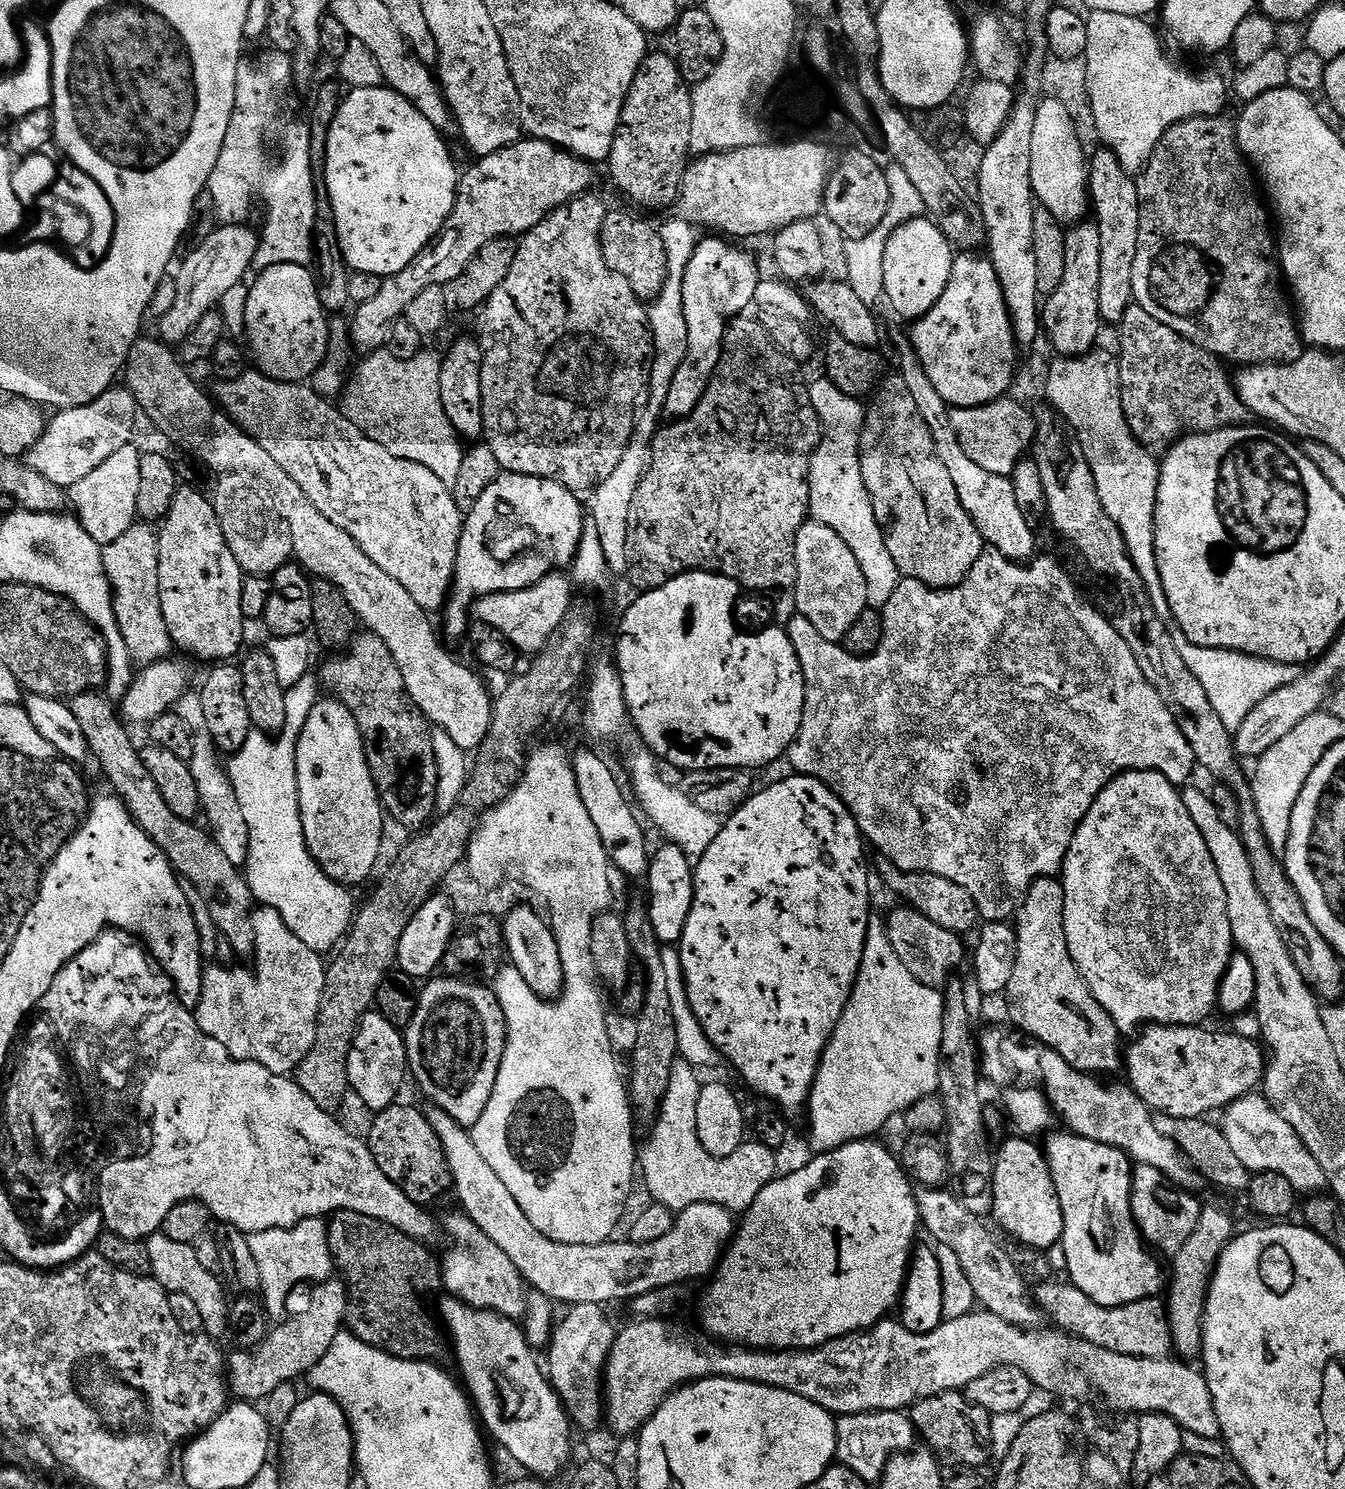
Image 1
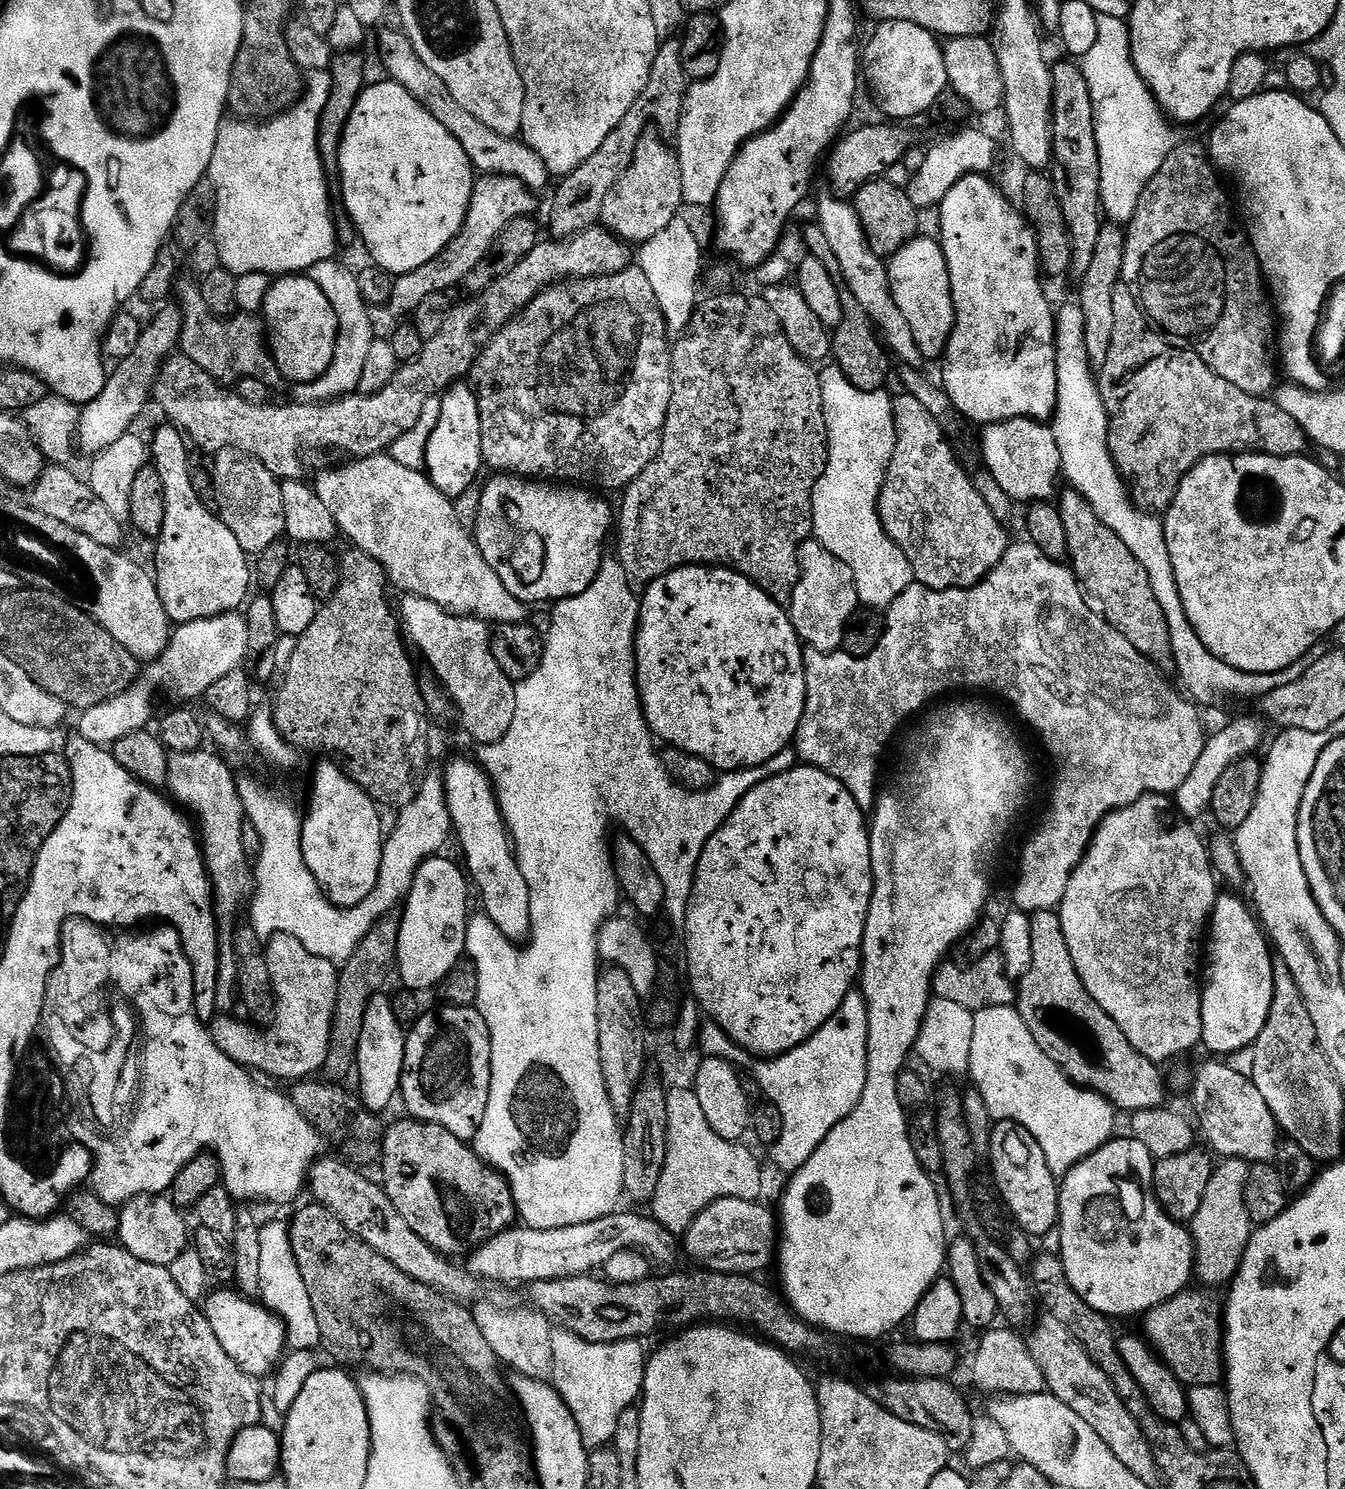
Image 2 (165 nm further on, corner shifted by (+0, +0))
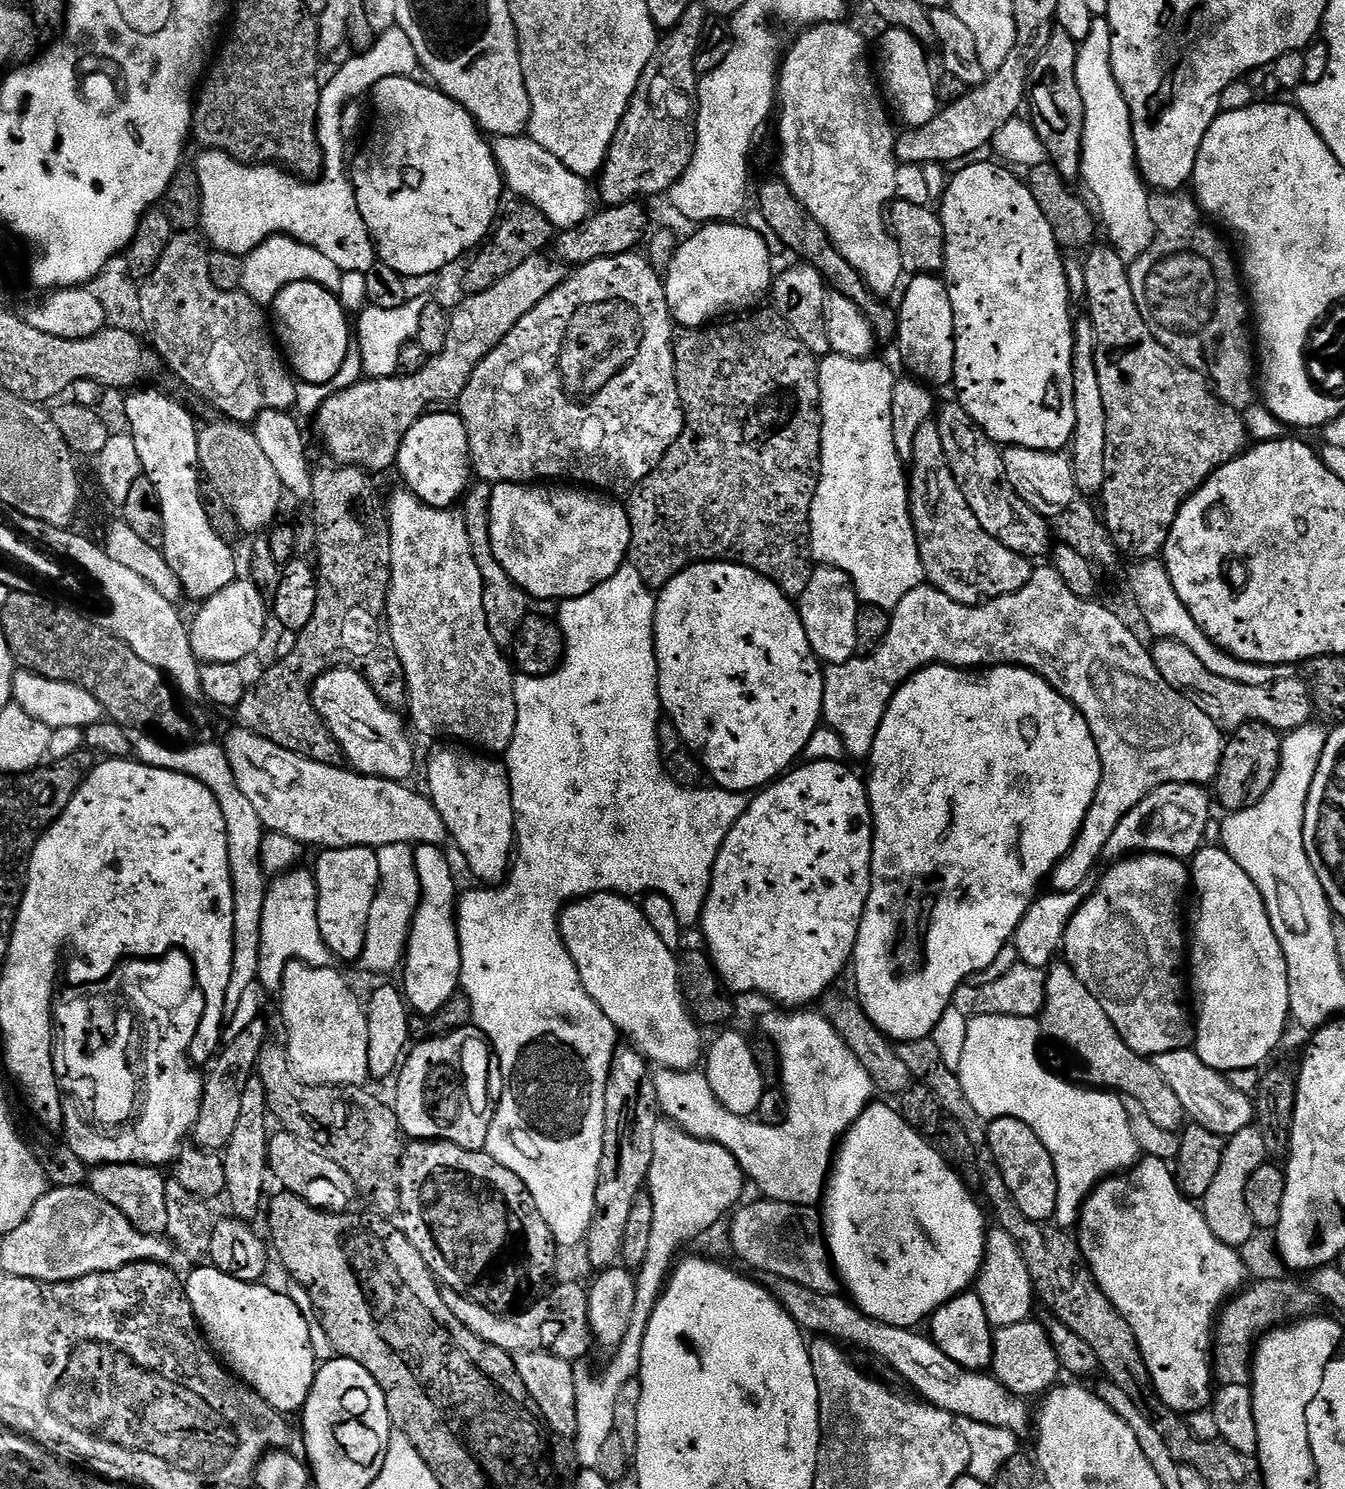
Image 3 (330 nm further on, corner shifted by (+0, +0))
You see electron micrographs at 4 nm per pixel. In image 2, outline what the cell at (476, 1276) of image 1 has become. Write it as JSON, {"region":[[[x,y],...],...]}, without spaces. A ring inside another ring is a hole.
{"region":[[[496,1304],[475,1305],[474,1315],[478,1330],[482,1330],[482,1338],[490,1342],[490,1350],[500,1359],[505,1369],[517,1376],[525,1376],[534,1380],[547,1381],[552,1375],[554,1366],[554,1342],[552,1333],[554,1325],[543,1314],[531,1306],[525,1308],[499,1308]]]}

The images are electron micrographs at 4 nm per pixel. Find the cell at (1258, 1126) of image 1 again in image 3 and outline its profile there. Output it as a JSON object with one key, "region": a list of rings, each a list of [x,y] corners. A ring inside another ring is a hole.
{"region":[[[1179,1048],[1155,1057],[1154,1063],[1158,1074],[1166,1078],[1170,1090],[1178,1094],[1178,1102],[1182,1102],[1184,1115],[1191,1123],[1200,1124],[1206,1130],[1225,1138],[1238,1134],[1238,1130],[1251,1128],[1254,1124],[1254,1100],[1240,1088],[1231,1084],[1229,1077],[1223,1072],[1214,1070],[1198,1058],[1194,1050]]]}

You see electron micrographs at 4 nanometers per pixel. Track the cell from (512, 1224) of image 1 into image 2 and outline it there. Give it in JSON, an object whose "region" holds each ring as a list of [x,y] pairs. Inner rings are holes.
{"region":[[[722,1198],[689,1226],[688,1231],[682,1236],[682,1252],[685,1257],[693,1260],[693,1265],[709,1272],[725,1272],[731,1276],[742,1276],[745,1274],[760,1274],[763,1268],[773,1267],[774,1261],[778,1256],[778,1216],[775,1211],[772,1212],[760,1200],[743,1200],[742,1198]]]}

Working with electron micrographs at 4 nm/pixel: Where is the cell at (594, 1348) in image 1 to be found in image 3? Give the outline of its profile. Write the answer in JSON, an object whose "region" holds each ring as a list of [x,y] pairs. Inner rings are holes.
{"region":[[[666,1118],[658,1120],[654,1128],[653,1161],[650,1162],[646,1183],[646,1193],[653,1200],[654,1224],[645,1261],[636,1276],[634,1314],[630,1317],[630,1328],[626,1330],[626,1338],[622,1338],[622,1342],[611,1353],[612,1361],[605,1366],[601,1376],[595,1376],[584,1362],[577,1363],[572,1370],[578,1406],[574,1443],[581,1469],[595,1470],[598,1458],[602,1455],[602,1445],[606,1443],[606,1438],[614,1434],[614,1398],[618,1398],[618,1390],[622,1390],[626,1382],[637,1379],[646,1326],[660,1301],[660,1293],[664,1291],[674,1261],[681,1255],[680,1247],[698,1239],[703,1232],[710,1231],[724,1215],[725,1219],[741,1203],[744,1184],[746,1177],[742,1166],[734,1154],[730,1154],[730,1150],[718,1146],[713,1140],[694,1138],[679,1123],[671,1124]]]}

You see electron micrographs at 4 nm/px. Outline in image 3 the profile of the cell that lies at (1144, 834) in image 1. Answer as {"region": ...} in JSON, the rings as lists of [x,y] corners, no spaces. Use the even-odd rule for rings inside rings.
{"region":[[[1146,852],[1121,858],[1115,861],[1111,867],[1112,869],[1101,878],[1100,885],[1092,893],[1089,891],[1085,895],[1080,909],[1070,918],[1062,945],[1063,955],[1068,955],[1065,956],[1066,963],[1076,971],[1078,978],[1086,986],[1086,990],[1090,990],[1090,994],[1094,994],[1094,998],[1098,998],[1098,1002],[1102,1002],[1102,1010],[1106,1010],[1110,1022],[1114,1022],[1118,1034],[1122,1034],[1122,1038],[1126,1042],[1126,1046],[1130,1046],[1130,1050],[1134,1050],[1139,1056],[1155,1058],[1179,1048],[1191,1049],[1194,1044],[1194,1024],[1190,1019],[1190,1008],[1188,1012],[1187,1006],[1184,1005],[1184,984],[1186,988],[1186,924],[1185,921],[1184,924],[1180,921],[1184,916],[1184,908],[1180,903],[1183,902],[1184,895],[1189,895],[1190,892],[1189,865],[1185,861],[1174,859],[1173,856],[1163,856],[1157,852]]]}

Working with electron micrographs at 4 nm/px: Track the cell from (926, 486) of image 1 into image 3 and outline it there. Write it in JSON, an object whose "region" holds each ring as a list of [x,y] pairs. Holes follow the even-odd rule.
{"region":[[[926,421],[918,433],[913,444],[913,454],[910,461],[910,479],[908,482],[908,509],[912,512],[912,525],[916,531],[916,541],[920,547],[920,557],[924,567],[927,583],[946,594],[954,602],[975,606],[986,600],[993,600],[1006,594],[1014,594],[1030,582],[1034,571],[1031,559],[1020,556],[1014,550],[1007,549],[1001,542],[996,541],[982,530],[981,523],[970,510],[966,499],[962,496],[958,484],[947,465],[946,454],[943,452],[940,432],[935,421]]]}

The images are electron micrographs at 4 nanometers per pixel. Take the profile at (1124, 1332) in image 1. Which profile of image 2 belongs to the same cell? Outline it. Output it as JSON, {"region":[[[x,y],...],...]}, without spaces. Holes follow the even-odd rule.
{"region":[[[1185,1290],[1144,1313],[1144,1336],[1156,1347],[1163,1363],[1189,1389],[1217,1386],[1225,1379],[1226,1361],[1222,1347],[1222,1304],[1207,1300],[1205,1293]]]}

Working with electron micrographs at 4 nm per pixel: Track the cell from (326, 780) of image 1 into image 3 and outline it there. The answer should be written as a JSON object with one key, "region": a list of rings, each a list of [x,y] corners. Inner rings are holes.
{"region":[[[330,848],[319,853],[314,867],[316,886],[316,917],[322,938],[337,961],[359,961],[366,930],[370,922],[370,906],[380,885],[377,849]]]}

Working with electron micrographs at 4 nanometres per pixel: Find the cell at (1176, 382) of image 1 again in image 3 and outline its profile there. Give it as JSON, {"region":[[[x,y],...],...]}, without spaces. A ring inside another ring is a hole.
{"region":[[[1107,242],[1100,243],[1089,247],[1086,252],[1088,257],[1084,260],[1084,292],[1088,295],[1086,314],[1092,319],[1092,325],[1096,331],[1098,386],[1102,386],[1102,402],[1106,406],[1106,482],[1102,493],[1102,501],[1104,500],[1102,524],[1110,540],[1116,545],[1117,551],[1125,557],[1133,556],[1131,559],[1139,562],[1141,560],[1151,560],[1163,553],[1168,541],[1168,532],[1176,520],[1176,515],[1180,513],[1184,501],[1194,495],[1217,468],[1229,464],[1241,452],[1245,451],[1249,447],[1250,437],[1247,426],[1244,424],[1243,415],[1237,412],[1235,408],[1222,403],[1216,397],[1215,391],[1210,387],[1204,373],[1195,372],[1193,368],[1187,368],[1177,356],[1170,354],[1170,350],[1166,350],[1166,346],[1162,346],[1162,342],[1158,342],[1158,338],[1154,338],[1150,326],[1146,326],[1142,314],[1138,310],[1138,302],[1134,302],[1134,290],[1130,286],[1130,278],[1128,277],[1129,265],[1124,263],[1124,259],[1112,249],[1111,244]]]}

